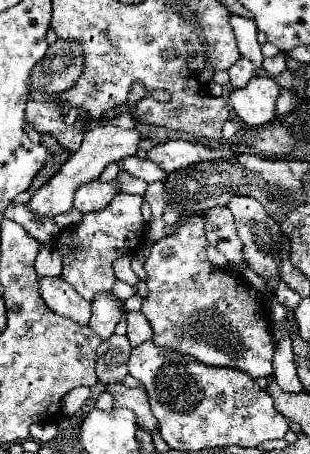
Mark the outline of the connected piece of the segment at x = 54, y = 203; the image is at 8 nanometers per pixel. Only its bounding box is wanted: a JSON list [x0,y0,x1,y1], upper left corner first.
[26,122,140,218]

